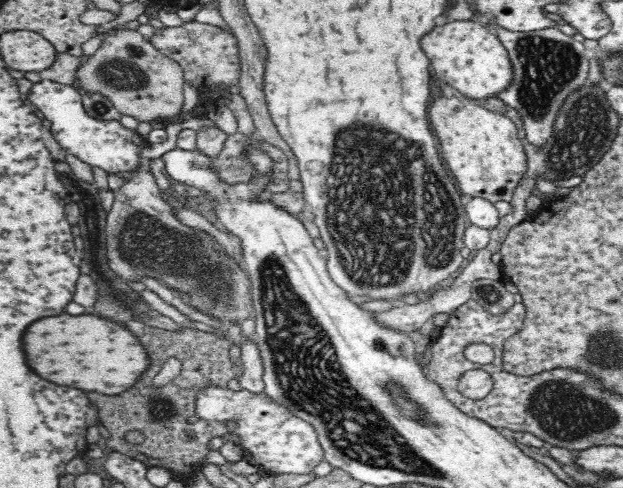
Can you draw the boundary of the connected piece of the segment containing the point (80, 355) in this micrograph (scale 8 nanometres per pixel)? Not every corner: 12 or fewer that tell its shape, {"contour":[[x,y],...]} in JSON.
{"contour":[[93,314],[27,328],[29,366],[106,395],[151,364],[137,336]]}

